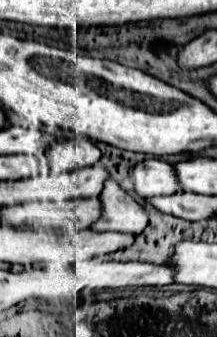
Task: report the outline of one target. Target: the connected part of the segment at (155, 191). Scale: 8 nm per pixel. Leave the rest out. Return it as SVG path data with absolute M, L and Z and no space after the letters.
M147 157L139 163L135 163L129 169L129 177L133 181L135 193L141 199L183 191L181 185L175 181L175 173L173 173L171 165L157 157Z

